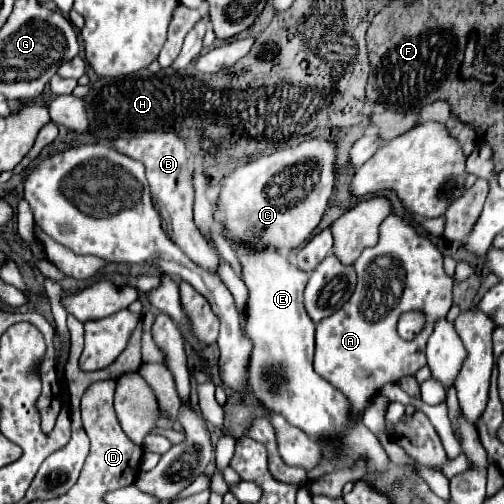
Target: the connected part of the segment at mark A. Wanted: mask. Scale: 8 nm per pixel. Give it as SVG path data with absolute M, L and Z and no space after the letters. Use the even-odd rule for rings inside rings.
M390 215L380 225L380 241L368 247L354 263L358 273L358 285L350 301L330 317L316 325L316 355L314 369L330 381L338 391L342 391L356 411L366 407L366 401L380 391L384 383L396 383L400 377L414 375L426 365L426 341L432 333L436 319L444 317L452 305L452 277L446 275L442 267L442 253L430 241L428 235L418 231L406 217ZM406 311L420 311L426 317L424 329L414 337L414 341L400 339L396 331L398 317Z

